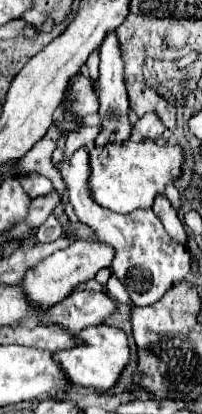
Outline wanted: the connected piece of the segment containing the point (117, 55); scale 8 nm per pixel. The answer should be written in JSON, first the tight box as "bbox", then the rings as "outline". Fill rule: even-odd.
{"bbox":[95,30,131,146],"outline":[[[111,30],[105,34],[101,46],[99,46],[99,56],[101,56],[101,64],[99,64],[99,78],[97,78],[97,86],[99,86],[99,116],[101,116],[101,134],[95,140],[95,146],[105,146],[109,142],[123,142],[129,138],[131,134],[131,124],[129,124],[129,98],[127,98],[127,90],[125,90],[125,80],[123,80],[123,72],[125,72],[125,60],[123,60],[123,50],[117,38],[117,32]]]}

